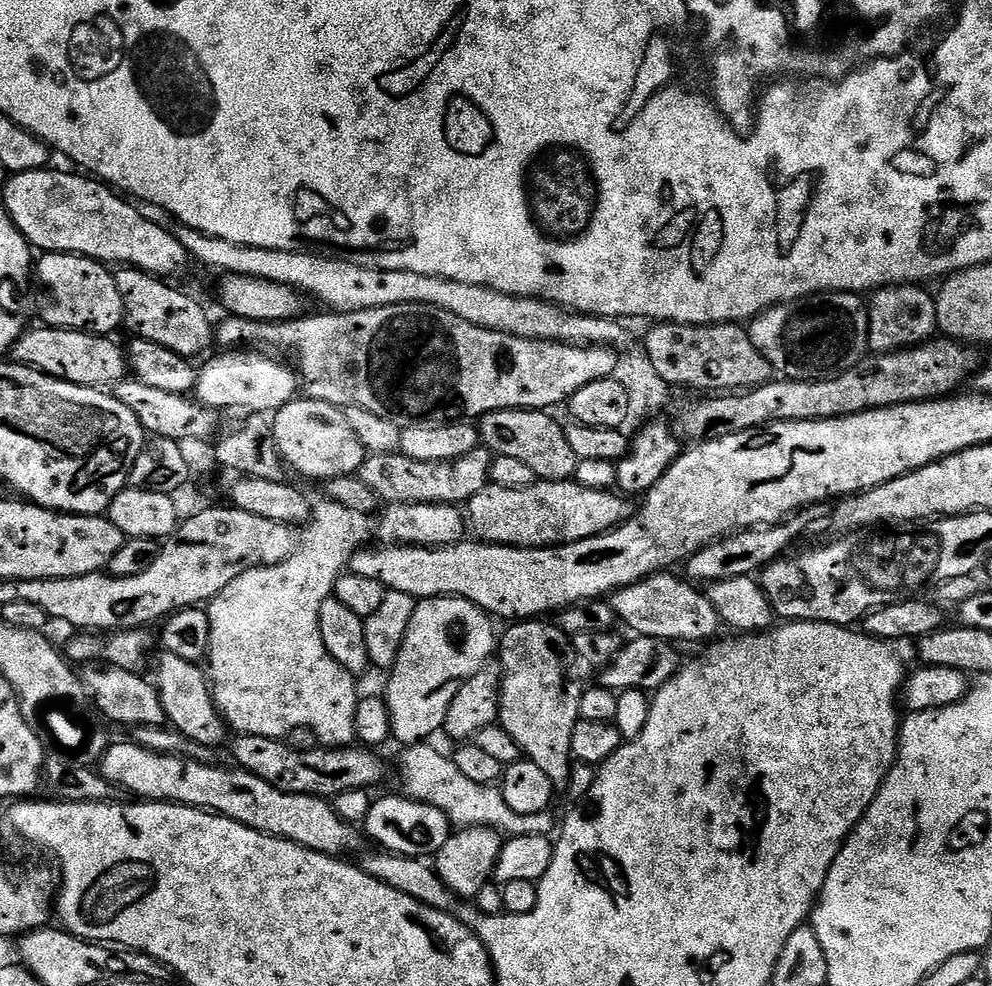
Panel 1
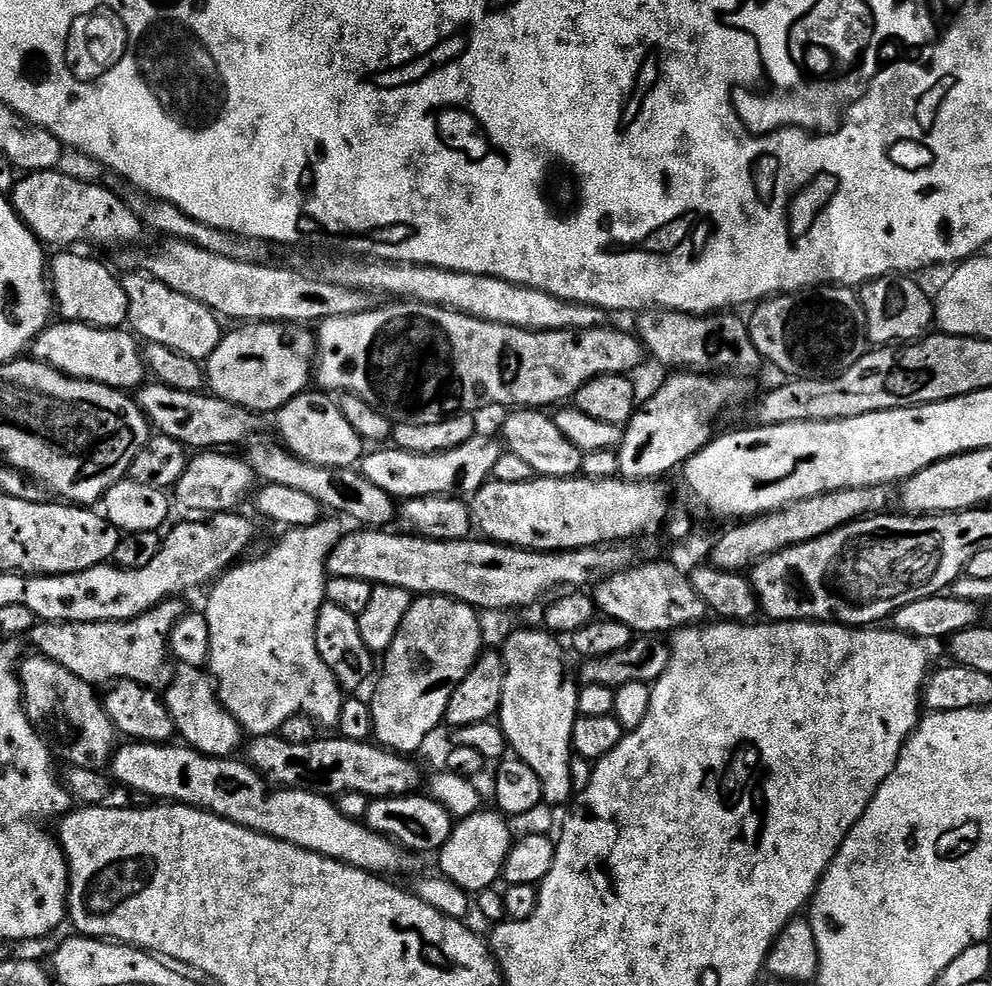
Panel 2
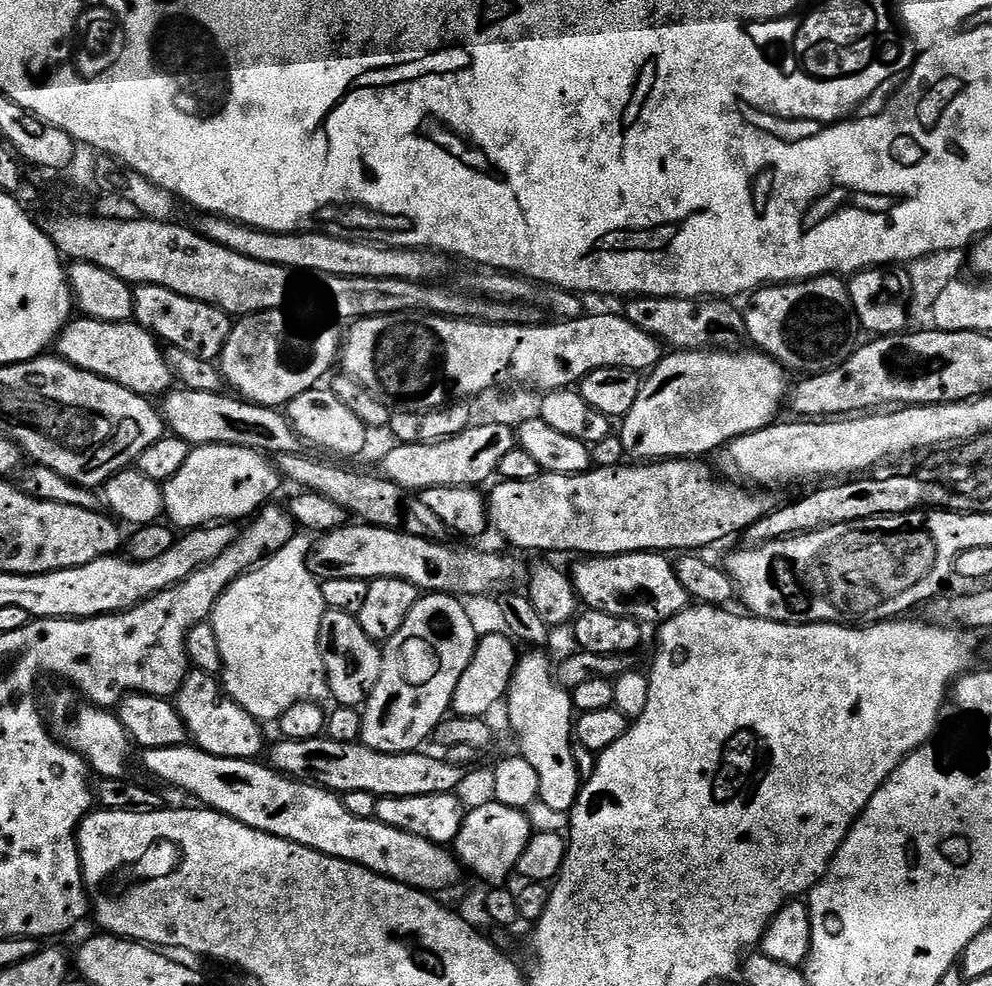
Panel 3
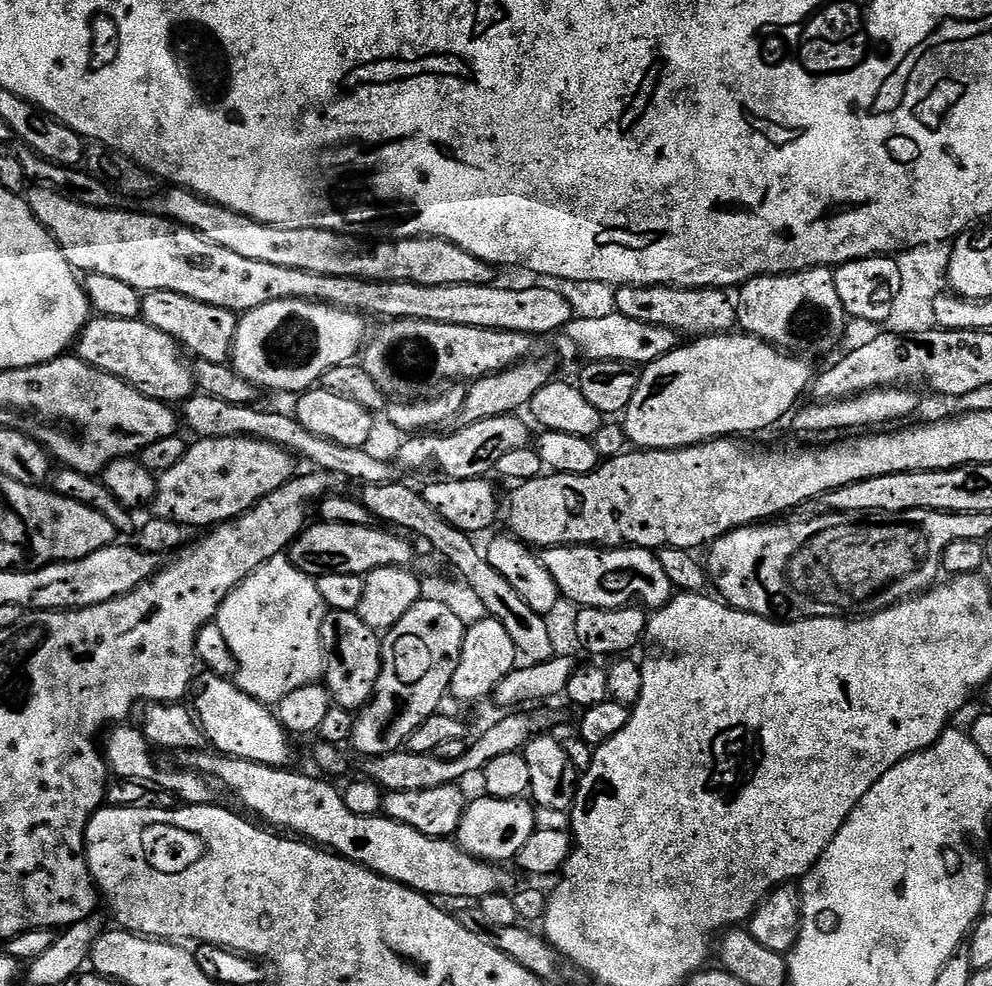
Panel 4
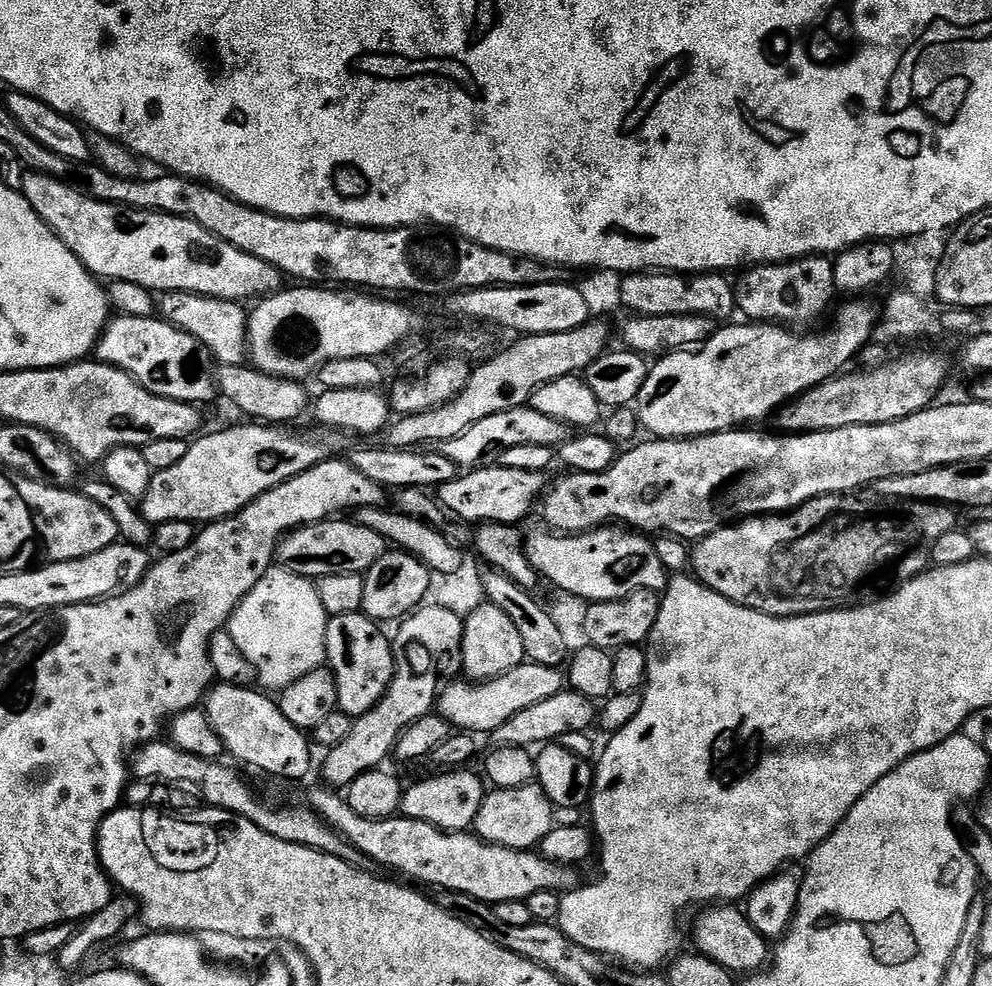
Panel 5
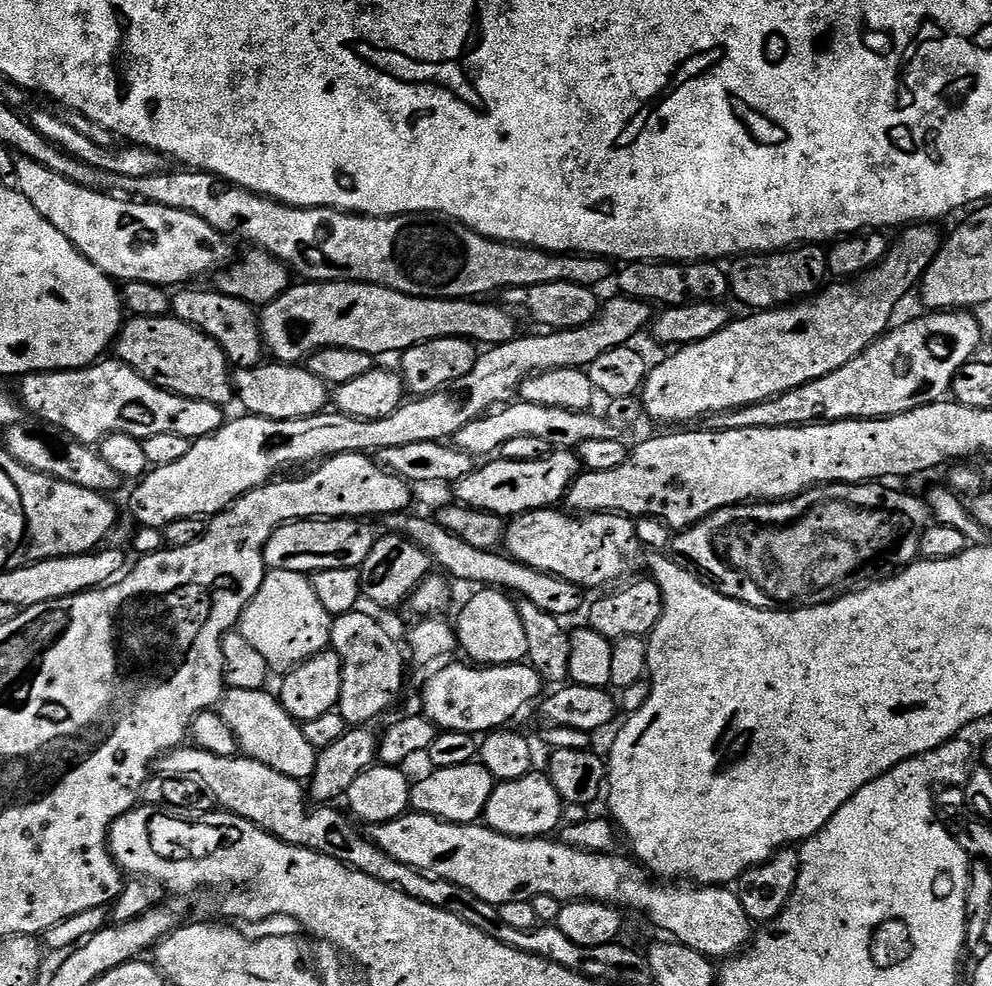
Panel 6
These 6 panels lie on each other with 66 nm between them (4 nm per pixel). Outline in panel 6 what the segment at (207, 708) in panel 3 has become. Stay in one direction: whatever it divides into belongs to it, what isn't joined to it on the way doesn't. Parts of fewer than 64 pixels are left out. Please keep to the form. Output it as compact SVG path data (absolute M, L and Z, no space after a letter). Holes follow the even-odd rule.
M228 688L218 705L221 718L230 726L239 751L258 762L266 762L270 770L286 774L301 782L311 781L316 769L318 750L310 746L303 727L287 712L275 695L268 690L238 690Z

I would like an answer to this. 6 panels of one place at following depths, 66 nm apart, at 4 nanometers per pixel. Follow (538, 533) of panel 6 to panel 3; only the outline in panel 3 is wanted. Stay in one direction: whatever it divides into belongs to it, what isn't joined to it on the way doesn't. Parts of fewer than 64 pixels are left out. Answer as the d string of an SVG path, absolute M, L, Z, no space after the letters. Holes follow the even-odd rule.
M627 552L621 556L594 556L581 561L581 564L570 568L570 575L577 597L583 603L585 600L588 608L602 610L606 614L628 616L644 626L659 626L671 616L676 616L683 608L689 607L690 597L686 590L682 590L682 582L678 582L673 561L667 555L658 552Z

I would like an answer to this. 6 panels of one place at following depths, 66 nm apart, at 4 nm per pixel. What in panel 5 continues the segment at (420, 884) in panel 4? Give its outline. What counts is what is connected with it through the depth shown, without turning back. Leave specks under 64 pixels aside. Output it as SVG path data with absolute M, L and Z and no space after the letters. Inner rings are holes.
M319 787L309 794L307 807L322 817L349 844L353 844L365 861L373 860L420 884L433 884L436 890L445 892L461 892L493 906L511 900L527 901L530 894L560 894L577 887L575 867L546 860L535 851L494 846L475 834L444 832L426 822L409 820L400 814L386 820L367 820L354 814L343 795L327 787Z

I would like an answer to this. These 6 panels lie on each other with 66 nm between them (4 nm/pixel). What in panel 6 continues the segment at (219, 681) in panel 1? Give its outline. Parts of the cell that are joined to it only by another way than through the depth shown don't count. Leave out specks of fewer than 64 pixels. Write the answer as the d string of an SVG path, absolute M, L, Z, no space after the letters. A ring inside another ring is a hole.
M269 571L258 594L240 615L238 631L268 663L273 673L287 674L312 656L325 651L332 643L333 617L318 602L311 579L303 572Z

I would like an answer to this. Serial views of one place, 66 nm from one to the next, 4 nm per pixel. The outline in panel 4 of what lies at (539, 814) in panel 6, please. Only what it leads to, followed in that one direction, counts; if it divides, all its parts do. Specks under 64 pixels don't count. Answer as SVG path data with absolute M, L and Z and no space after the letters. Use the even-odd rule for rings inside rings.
M480 794L477 800L469 799L454 840L463 852L468 852L479 860L487 860L490 864L500 866L505 863L503 860L515 861L520 855L522 846L530 842L530 838L537 830L536 808L527 799L507 800Z

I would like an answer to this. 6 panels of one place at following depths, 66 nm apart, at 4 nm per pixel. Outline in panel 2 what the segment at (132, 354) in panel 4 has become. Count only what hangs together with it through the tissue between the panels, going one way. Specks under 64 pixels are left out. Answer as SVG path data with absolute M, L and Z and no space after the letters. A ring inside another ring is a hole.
M52 322L32 341L30 356L40 364L48 364L74 380L89 380L111 388L136 390L146 380L141 341L124 328L95 328L89 324Z

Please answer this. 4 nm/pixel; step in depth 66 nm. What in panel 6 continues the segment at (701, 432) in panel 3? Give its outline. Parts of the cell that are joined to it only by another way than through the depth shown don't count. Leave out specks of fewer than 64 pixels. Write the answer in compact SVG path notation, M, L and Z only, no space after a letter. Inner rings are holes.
M931 223L914 224L905 227L897 240L891 241L886 258L863 276L853 276L843 282L832 282L820 289L814 296L771 310L756 310L745 320L733 319L718 334L697 344L683 345L673 356L668 356L660 365L648 373L642 389L644 414L650 421L661 420L668 426L684 426L687 420L705 418L733 408L745 408L758 402L766 402L775 396L786 394L806 382L814 382L838 366L846 366L858 354L865 352L875 340L889 331L889 322L894 306L902 297L911 293L924 277L924 271L932 264L932 258L940 251L942 235L939 227Z

